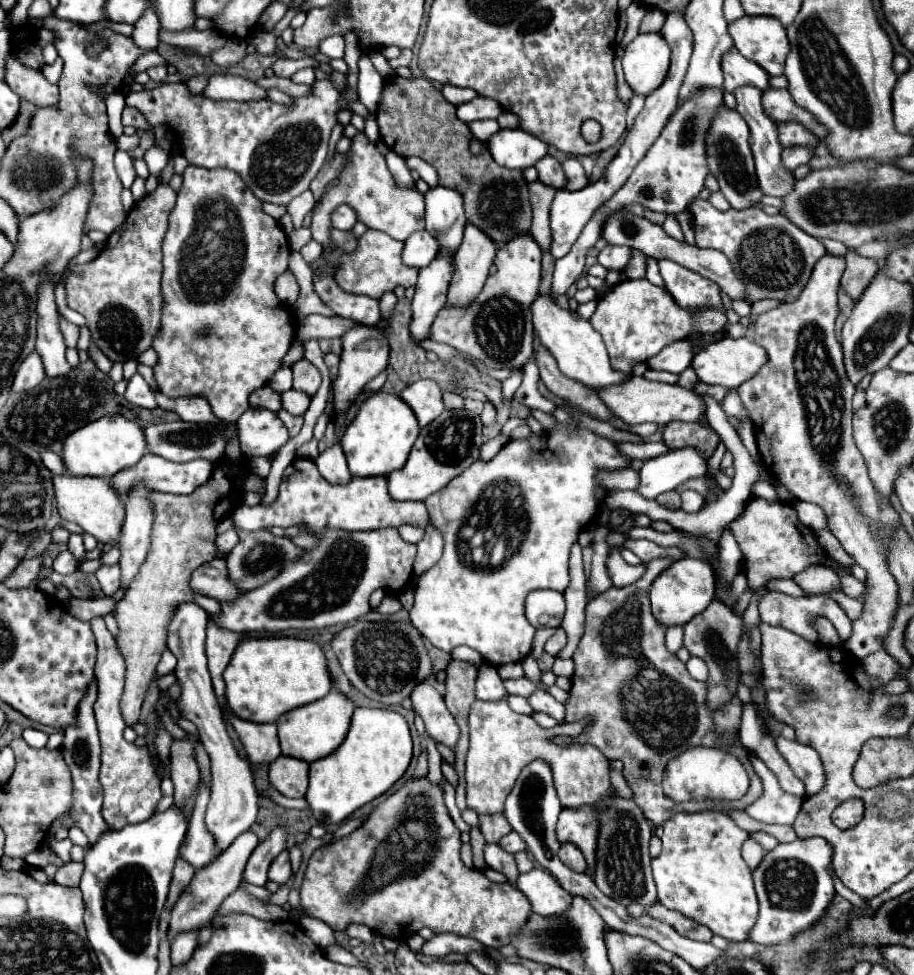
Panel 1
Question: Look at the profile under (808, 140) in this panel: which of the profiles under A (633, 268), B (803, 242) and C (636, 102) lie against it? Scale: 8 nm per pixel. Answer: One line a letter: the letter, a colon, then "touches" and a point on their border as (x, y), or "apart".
A: apart
B: apart
C: apart

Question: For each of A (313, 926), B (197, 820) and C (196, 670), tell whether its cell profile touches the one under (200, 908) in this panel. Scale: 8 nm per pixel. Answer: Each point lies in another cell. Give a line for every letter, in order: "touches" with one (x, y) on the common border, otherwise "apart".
A: apart
B: touches (209, 863)
C: touches (235, 840)

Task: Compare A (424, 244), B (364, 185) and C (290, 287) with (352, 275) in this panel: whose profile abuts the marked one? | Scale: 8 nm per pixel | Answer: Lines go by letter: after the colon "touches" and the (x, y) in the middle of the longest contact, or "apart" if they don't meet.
A: touches (404, 260)
B: touches (386, 234)
C: apart

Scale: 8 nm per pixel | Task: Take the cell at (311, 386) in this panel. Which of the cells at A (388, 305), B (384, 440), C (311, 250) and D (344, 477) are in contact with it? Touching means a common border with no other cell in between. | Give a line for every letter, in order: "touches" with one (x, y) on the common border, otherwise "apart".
A: apart
B: apart
C: apart
D: apart

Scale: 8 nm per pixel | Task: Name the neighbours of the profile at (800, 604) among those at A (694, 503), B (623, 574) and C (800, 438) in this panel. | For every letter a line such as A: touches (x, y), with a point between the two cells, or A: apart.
A: apart
B: apart
C: touches (850, 632)

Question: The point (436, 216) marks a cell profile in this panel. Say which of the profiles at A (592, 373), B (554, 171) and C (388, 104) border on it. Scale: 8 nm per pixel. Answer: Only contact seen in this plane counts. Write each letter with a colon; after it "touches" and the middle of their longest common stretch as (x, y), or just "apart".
A: apart
B: apart
C: touches (461, 195)

